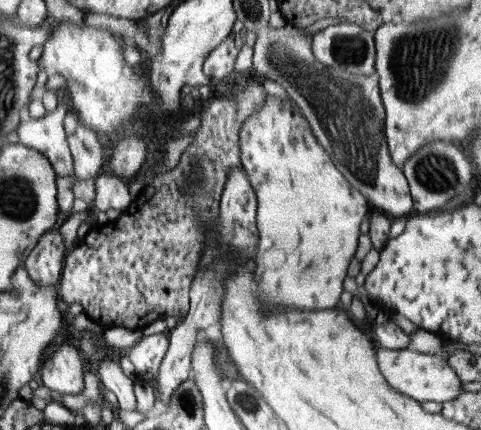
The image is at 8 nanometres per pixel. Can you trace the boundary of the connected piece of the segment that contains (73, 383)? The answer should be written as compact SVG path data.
M67 343L56 350L40 365L40 384L67 397L80 394L85 387L83 357L79 350Z

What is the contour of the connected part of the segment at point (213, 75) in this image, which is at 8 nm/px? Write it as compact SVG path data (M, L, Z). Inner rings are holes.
M230 36L209 53L203 63L203 73L213 82L223 79L234 70L238 53L234 38Z

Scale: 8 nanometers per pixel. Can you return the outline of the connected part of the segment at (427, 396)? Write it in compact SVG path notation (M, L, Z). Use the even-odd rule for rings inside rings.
M380 347L376 351L377 364L386 382L398 392L422 402L448 402L463 393L462 382L457 372L449 365L448 358L430 356L410 348L388 350Z

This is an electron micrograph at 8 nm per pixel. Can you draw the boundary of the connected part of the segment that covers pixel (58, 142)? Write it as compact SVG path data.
M68 92L58 102L56 110L38 119L22 121L16 129L18 141L27 148L40 152L60 176L74 174L74 165L64 132L64 118L70 111Z

